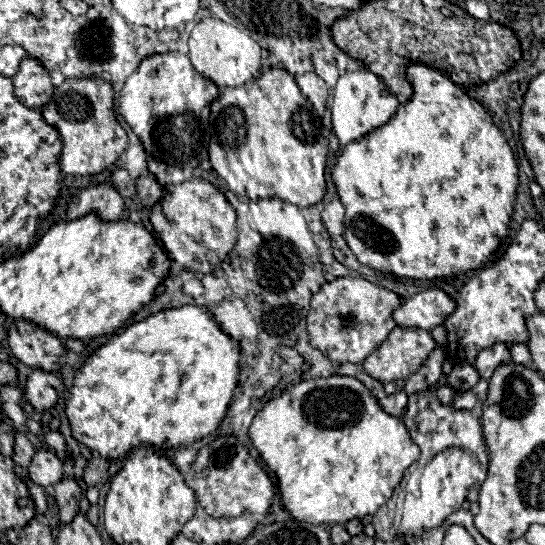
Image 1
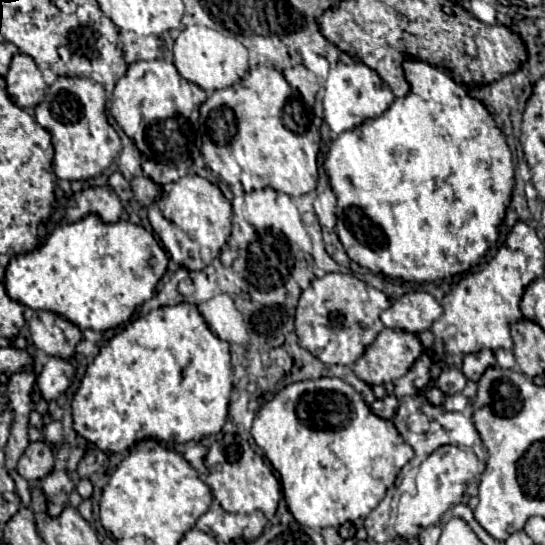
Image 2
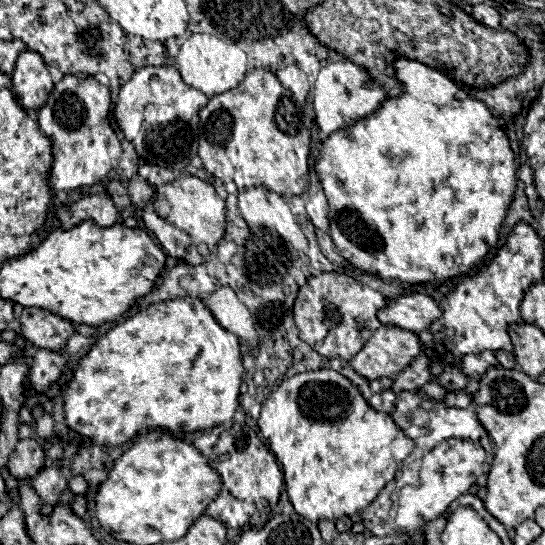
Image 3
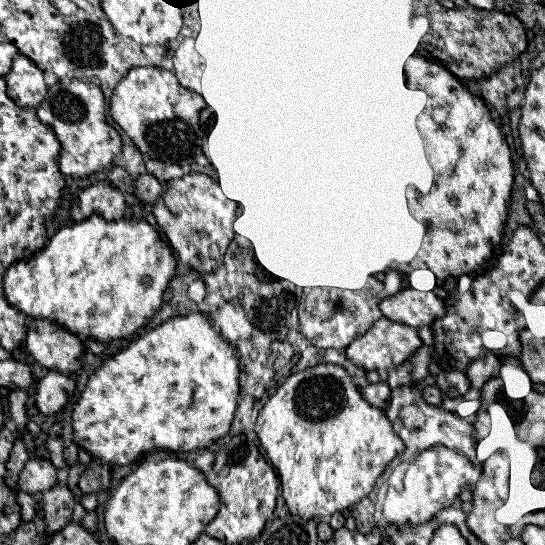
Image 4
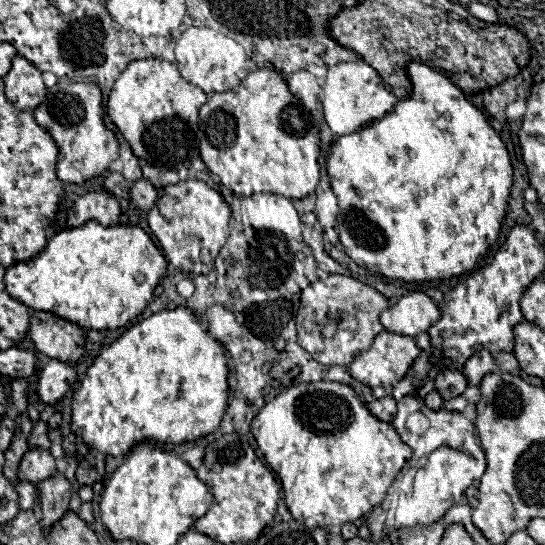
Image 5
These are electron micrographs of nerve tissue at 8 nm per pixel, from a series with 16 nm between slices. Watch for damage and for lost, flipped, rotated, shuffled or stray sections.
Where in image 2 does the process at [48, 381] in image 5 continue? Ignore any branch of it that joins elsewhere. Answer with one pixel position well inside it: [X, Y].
[54, 379]

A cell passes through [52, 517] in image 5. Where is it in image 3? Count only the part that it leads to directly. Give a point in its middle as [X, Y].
[51, 483]

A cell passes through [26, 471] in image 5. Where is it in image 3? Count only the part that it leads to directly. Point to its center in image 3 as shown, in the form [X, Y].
[28, 459]

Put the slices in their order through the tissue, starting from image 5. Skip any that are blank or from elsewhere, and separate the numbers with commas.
5, 4, 1, 2, 3

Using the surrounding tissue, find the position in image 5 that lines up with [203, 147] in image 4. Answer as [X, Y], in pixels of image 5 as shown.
[201, 148]

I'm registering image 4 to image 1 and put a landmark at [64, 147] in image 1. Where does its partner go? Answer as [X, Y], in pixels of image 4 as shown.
[60, 147]

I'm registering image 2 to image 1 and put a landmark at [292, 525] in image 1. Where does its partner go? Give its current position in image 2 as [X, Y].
[294, 527]

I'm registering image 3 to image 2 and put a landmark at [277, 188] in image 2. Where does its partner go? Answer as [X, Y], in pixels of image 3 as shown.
[269, 188]

